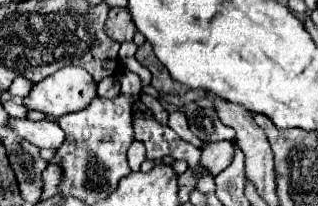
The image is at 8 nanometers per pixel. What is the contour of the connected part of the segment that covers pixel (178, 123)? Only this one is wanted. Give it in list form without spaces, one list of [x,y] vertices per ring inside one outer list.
[[[174,111],[174,113],[170,113],[170,127],[178,133],[178,137],[180,139],[184,139],[184,141],[188,141],[188,143],[192,143],[192,145],[196,145],[198,149],[202,149],[204,145],[202,145],[202,141],[190,131],[190,125],[188,125],[188,119],[186,119],[186,113],[184,111]]]

